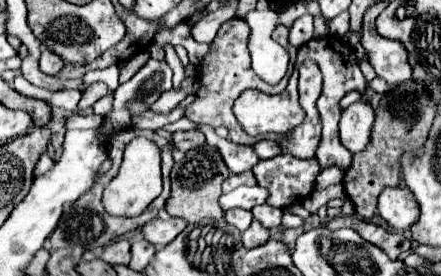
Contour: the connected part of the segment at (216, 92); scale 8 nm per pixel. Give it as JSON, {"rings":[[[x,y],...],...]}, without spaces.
{"rings":[[[224,23],[216,35],[216,39],[210,45],[210,51],[202,59],[202,65],[198,67],[198,81],[200,89],[196,93],[196,99],[184,109],[186,117],[194,123],[208,123],[212,127],[224,125],[230,131],[230,139],[238,139],[238,143],[244,143],[244,131],[238,127],[238,121],[232,117],[232,103],[238,99],[238,95],[246,89],[258,89],[264,93],[280,93],[286,87],[286,81],[290,73],[278,83],[270,85],[262,81],[254,71],[250,63],[250,51],[248,51],[248,39],[250,39],[250,27],[248,23]]]}

